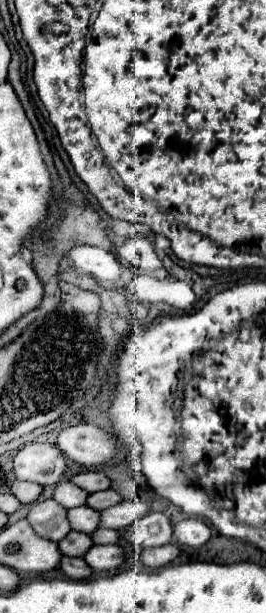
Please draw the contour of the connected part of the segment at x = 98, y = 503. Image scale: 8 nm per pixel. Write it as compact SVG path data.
M109 488L109 490L101 490L101 492L89 494L87 506L93 508L93 510L97 510L97 512L101 512L101 510L105 510L105 508L109 508L109 506L115 506L119 500L121 500L121 496L119 496L115 490Z

